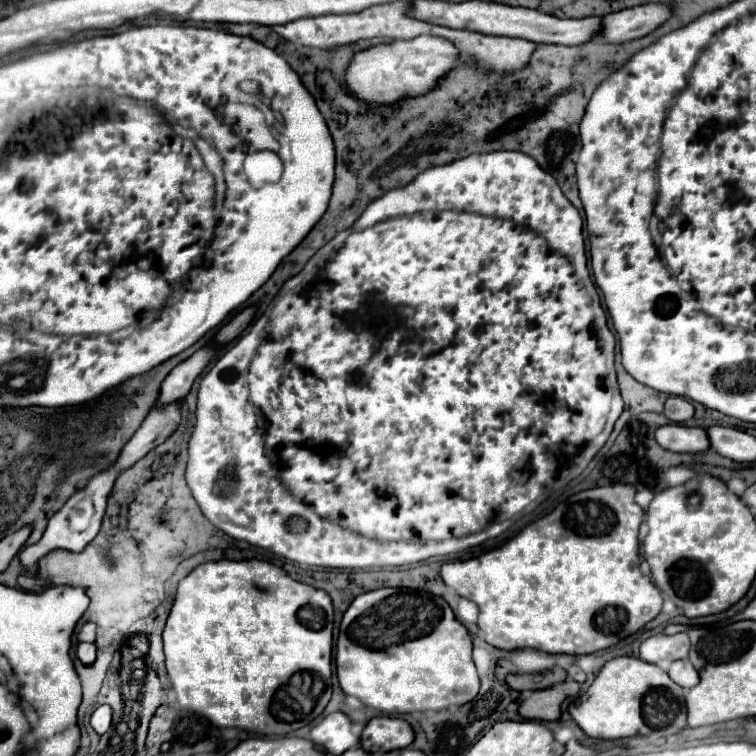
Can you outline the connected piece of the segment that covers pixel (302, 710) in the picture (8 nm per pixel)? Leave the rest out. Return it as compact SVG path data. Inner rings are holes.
M222 559L198 565L180 581L164 627L166 671L180 709L198 713L220 729L238 727L258 735L288 735L312 723L332 693L332 619L334 609L326 591L294 581L272 563ZM246 585L262 589L262 595L254 597Z

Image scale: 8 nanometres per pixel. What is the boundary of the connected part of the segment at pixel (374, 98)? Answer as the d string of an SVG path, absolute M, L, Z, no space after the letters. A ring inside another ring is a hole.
M420 35L414 39L398 39L392 43L380 43L370 49L352 55L344 71L344 91L366 105L380 107L400 103L400 99L416 97L432 91L436 83L454 69L460 59L458 47L448 39Z

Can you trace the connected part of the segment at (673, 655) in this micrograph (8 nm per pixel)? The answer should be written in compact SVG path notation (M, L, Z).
M686 633L676 635L652 635L640 645L640 659L648 663L662 663L662 661L676 661L686 659L690 651L690 639Z

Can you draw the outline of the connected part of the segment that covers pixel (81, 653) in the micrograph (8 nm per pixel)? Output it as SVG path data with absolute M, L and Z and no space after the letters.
M80 643L76 649L76 657L84 663L90 665L96 659L96 645L94 643Z

